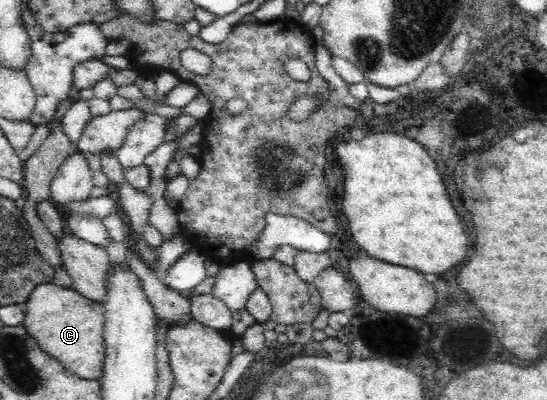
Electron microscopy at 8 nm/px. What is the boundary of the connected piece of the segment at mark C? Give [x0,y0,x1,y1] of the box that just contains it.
[23,284,105,380]

